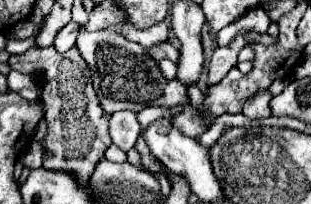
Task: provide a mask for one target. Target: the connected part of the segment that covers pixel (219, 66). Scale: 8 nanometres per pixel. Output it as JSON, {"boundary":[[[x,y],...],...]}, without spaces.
{"boundary":[[[248,31],[248,33],[240,33],[236,35],[236,39],[226,45],[226,47],[216,47],[212,59],[210,59],[210,71],[208,71],[208,85],[216,85],[220,83],[228,71],[236,65],[236,59],[238,59],[238,53],[242,47],[250,45],[250,43],[264,43],[264,45],[272,45],[276,43],[276,39],[272,39],[270,35],[262,35],[262,33],[254,33],[254,31]]]}

